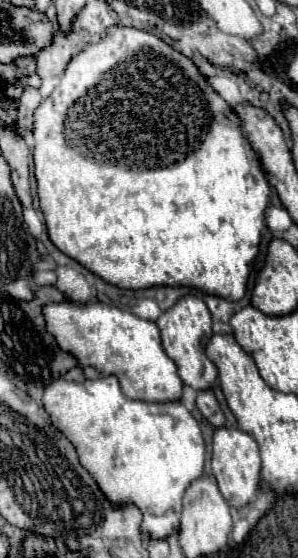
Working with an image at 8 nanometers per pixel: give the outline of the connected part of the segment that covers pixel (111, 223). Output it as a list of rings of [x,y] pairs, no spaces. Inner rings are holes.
[[[109,27],[97,43],[89,43],[69,63],[59,87],[37,107],[33,137],[33,161],[41,211],[45,215],[49,237],[59,251],[77,259],[83,267],[121,289],[147,289],[155,285],[195,287],[207,295],[217,295],[227,301],[239,301],[245,295],[249,275],[261,253],[259,245],[267,227],[265,211],[271,205],[271,185],[265,177],[257,153],[251,149],[247,137],[241,131],[239,115],[227,101],[219,97],[219,93],[207,83],[207,77],[197,69],[197,65],[189,57],[175,51],[171,45],[167,45],[153,33],[133,27]]]

